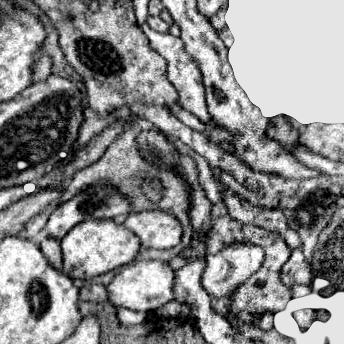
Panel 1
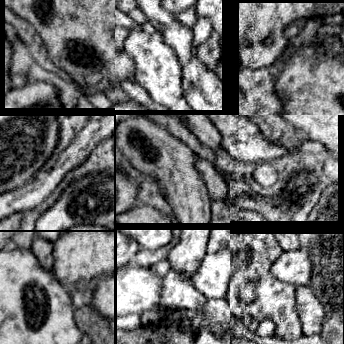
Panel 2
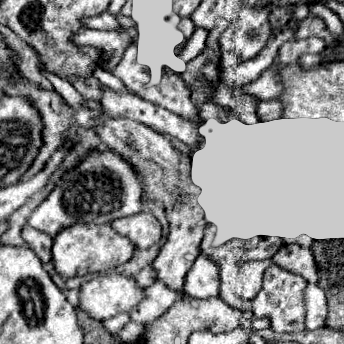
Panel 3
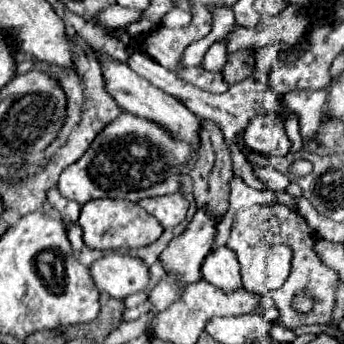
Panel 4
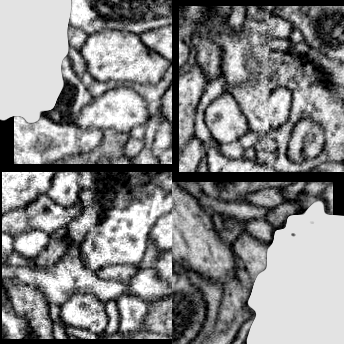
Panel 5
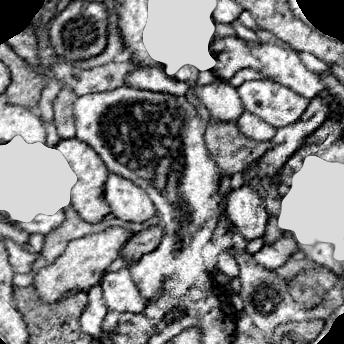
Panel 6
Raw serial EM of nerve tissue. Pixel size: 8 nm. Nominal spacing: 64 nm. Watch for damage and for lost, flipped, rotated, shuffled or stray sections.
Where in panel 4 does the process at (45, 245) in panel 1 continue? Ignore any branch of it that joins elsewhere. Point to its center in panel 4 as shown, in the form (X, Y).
(70, 211)

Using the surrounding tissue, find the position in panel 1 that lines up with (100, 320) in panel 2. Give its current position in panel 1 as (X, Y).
(101, 314)

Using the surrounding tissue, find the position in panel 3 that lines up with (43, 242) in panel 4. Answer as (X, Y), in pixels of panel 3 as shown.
(17, 272)

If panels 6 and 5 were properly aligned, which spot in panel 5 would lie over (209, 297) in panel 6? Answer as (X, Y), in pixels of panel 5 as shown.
(292, 70)

